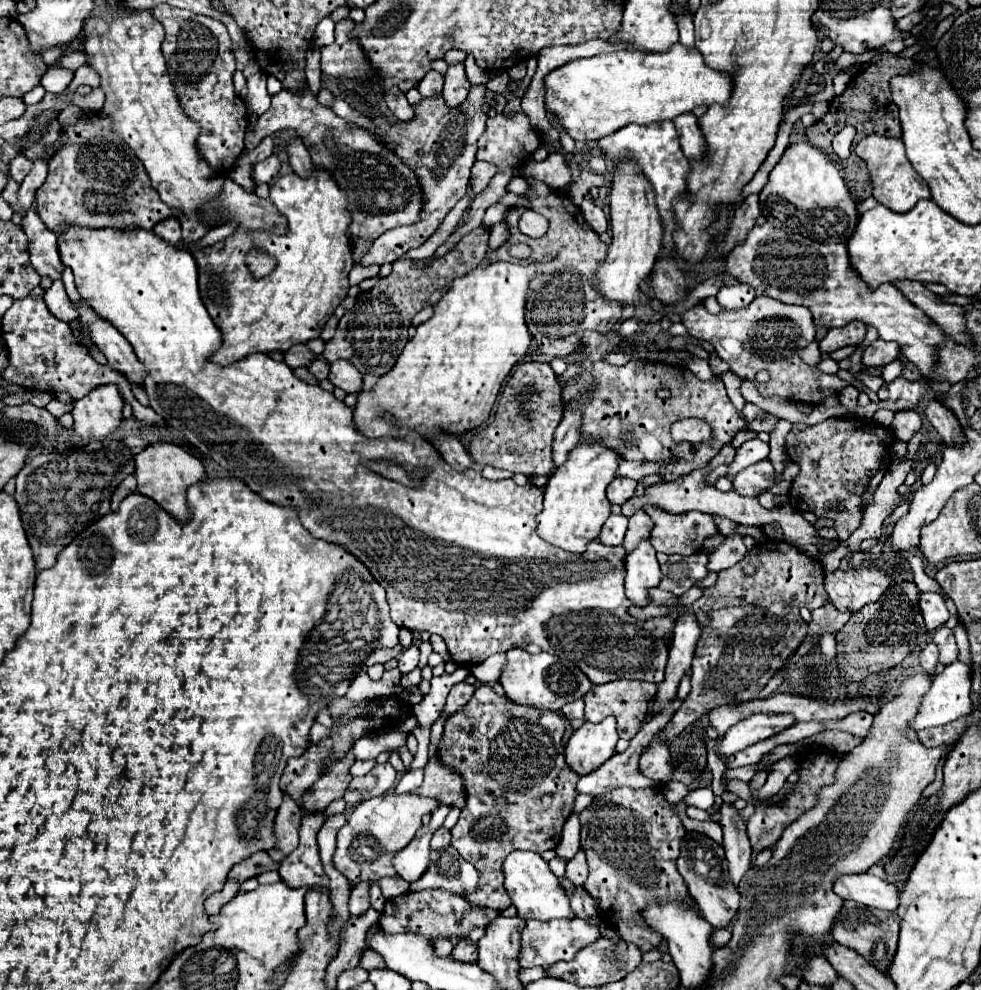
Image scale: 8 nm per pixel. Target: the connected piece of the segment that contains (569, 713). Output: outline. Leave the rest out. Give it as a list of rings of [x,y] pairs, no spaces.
[[[584,699],[566,703],[566,705],[562,707],[562,715],[568,717],[568,719],[584,719]]]

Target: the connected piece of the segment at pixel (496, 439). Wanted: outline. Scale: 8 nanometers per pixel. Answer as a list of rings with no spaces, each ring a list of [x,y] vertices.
[[[520,363],[516,371],[506,381],[504,393],[498,401],[498,415],[496,419],[482,429],[474,439],[470,441],[470,455],[480,465],[492,465],[500,469],[508,469],[512,473],[524,473],[524,475],[548,475],[554,471],[552,463],[552,435],[558,423],[562,421],[562,409],[560,409],[560,385],[556,381],[556,375],[548,363]]]

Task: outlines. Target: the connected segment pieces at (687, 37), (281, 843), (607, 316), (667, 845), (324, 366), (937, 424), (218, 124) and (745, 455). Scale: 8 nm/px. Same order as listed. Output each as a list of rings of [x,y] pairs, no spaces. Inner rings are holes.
[[[680,17],[678,19],[678,29],[680,29],[680,43],[686,45],[686,47],[694,47],[694,25],[692,25],[692,19],[686,19]]]
[[[284,795],[284,803],[278,809],[276,823],[274,823],[274,835],[278,839],[278,849],[286,855],[298,845],[298,829],[300,829],[300,807],[298,803],[290,801],[288,795]]]
[[[528,177],[526,183],[530,187],[530,191],[524,193],[528,197],[528,205],[520,207],[520,211],[532,209],[544,215],[550,221],[550,231],[540,239],[522,235],[518,229],[518,207],[510,207],[508,215],[504,217],[510,237],[502,247],[490,251],[488,261],[510,261],[508,247],[514,243],[528,243],[532,247],[534,253],[530,261],[538,263],[538,277],[530,281],[530,299],[526,299],[526,325],[544,355],[566,357],[582,349],[582,345],[578,343],[580,329],[596,329],[600,333],[616,329],[616,325],[622,321],[622,307],[618,307],[618,303],[606,303],[606,299],[602,299],[602,295],[594,291],[594,271],[598,271],[598,265],[606,261],[608,247],[584,221],[580,207],[572,203],[570,195],[554,191],[542,181]],[[558,315],[566,315],[564,323],[560,323]],[[572,315],[580,315],[580,323]]]
[[[618,787],[608,793],[602,793],[594,797],[594,801],[580,813],[582,823],[582,849],[588,859],[588,879],[584,883],[584,889],[598,901],[598,913],[604,923],[608,923],[620,939],[634,943],[640,947],[642,953],[656,949],[662,943],[662,935],[656,931],[650,931],[646,927],[646,921],[642,919],[642,907],[650,903],[650,899],[682,899],[682,903],[690,903],[694,911],[698,911],[698,905],[688,893],[688,887],[682,879],[682,875],[676,869],[676,859],[680,855],[680,841],[684,839],[684,825],[678,817],[672,803],[666,801],[664,793],[654,787],[646,789],[630,789],[630,787]]]
[[[318,357],[310,367],[308,367],[320,381],[322,379],[326,379],[328,377],[328,373],[330,373],[330,363],[326,363],[322,357]]]
[[[928,397],[928,403],[924,407],[926,419],[930,421],[930,425],[940,433],[942,441],[946,441],[950,447],[962,447],[958,443],[950,443],[952,437],[962,437],[962,429],[958,419],[954,417],[954,413],[946,407],[942,407],[942,403],[938,403],[934,397]]]
[[[166,3],[152,9],[152,15],[158,19],[158,23],[162,23],[166,31],[162,53],[166,57],[168,73],[172,75],[180,105],[184,113],[202,127],[202,133],[198,137],[198,151],[218,173],[232,169],[238,155],[244,151],[248,107],[234,93],[232,75],[236,71],[236,63],[230,51],[232,39],[226,25],[206,15],[176,9]]]
[[[752,439],[752,441],[746,441],[738,451],[736,451],[736,457],[734,457],[734,463],[728,467],[728,479],[732,481],[734,475],[738,475],[738,471],[742,471],[744,467],[752,465],[752,463],[758,463],[762,459],[766,459],[770,453],[770,447],[768,443],[760,441],[760,439]]]

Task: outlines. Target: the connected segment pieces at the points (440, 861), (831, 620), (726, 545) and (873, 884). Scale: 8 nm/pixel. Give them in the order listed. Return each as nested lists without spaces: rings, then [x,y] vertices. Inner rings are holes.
[[[452,845],[430,851],[430,867],[426,869],[426,875],[422,879],[414,881],[410,885],[410,891],[422,891],[422,889],[446,889],[454,891],[458,895],[468,895],[476,891],[478,885],[478,871],[474,865],[464,861],[458,851],[454,851]]]
[[[828,603],[826,607],[812,611],[812,621],[808,623],[808,635],[812,635],[814,645],[818,645],[824,633],[836,635],[848,619],[850,619],[850,613],[840,613],[832,603]]]
[[[732,533],[726,537],[726,541],[720,547],[716,547],[710,553],[710,561],[708,561],[710,571],[708,573],[720,573],[722,569],[728,569],[740,562],[740,559],[748,552],[742,538],[742,535]]]
[[[868,873],[844,875],[842,879],[836,879],[834,893],[842,895],[842,899],[852,899],[866,907],[876,907],[884,911],[896,911],[898,907],[896,887]]]

